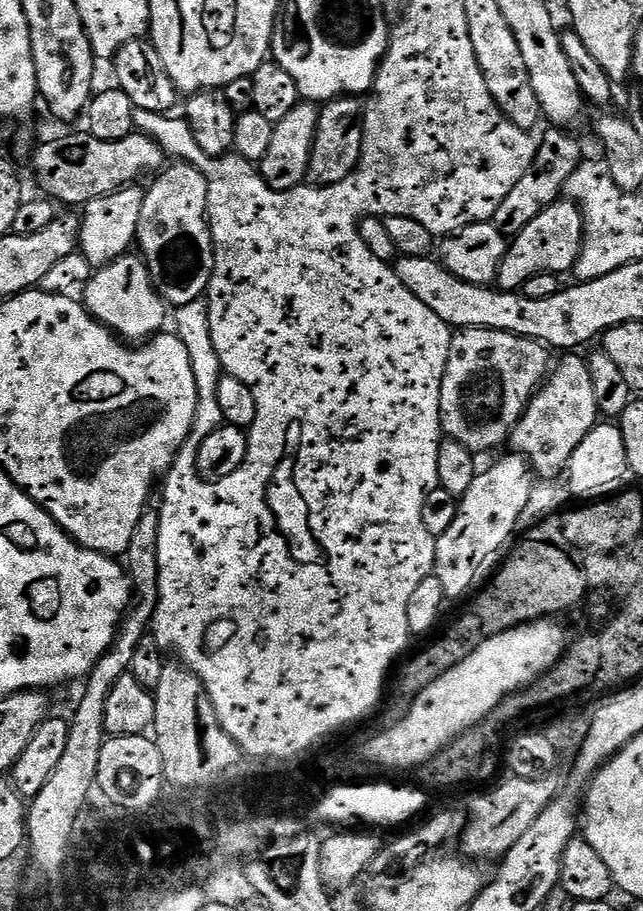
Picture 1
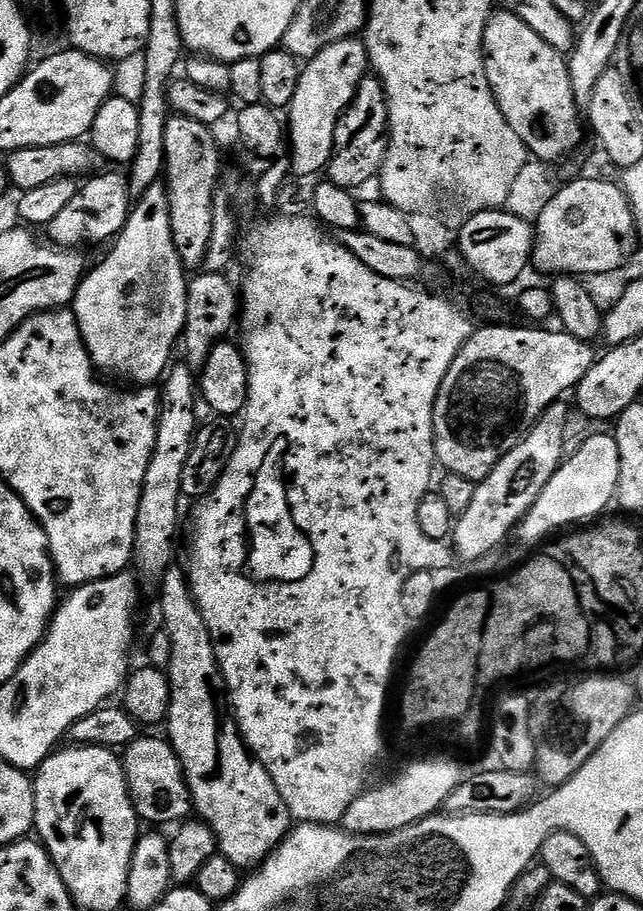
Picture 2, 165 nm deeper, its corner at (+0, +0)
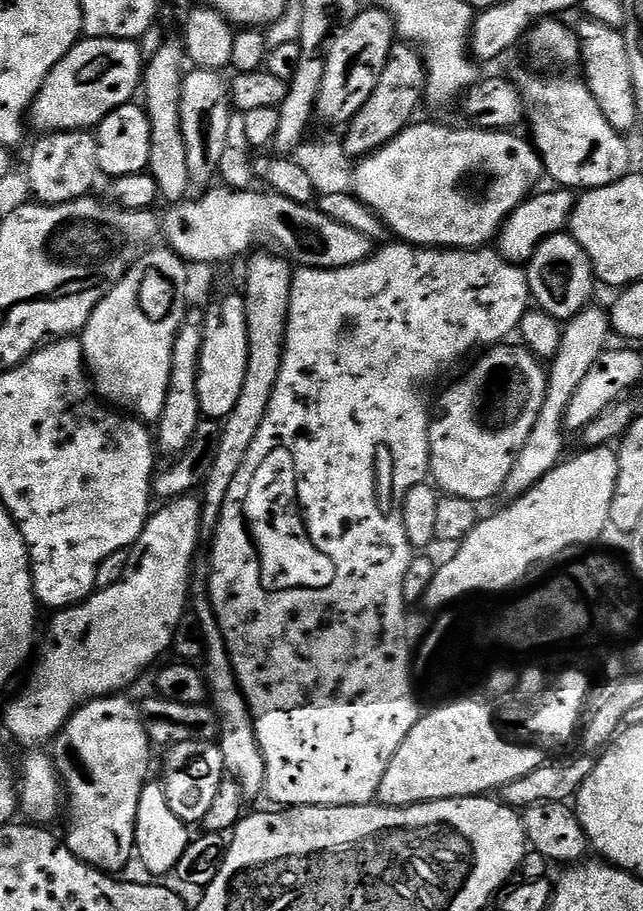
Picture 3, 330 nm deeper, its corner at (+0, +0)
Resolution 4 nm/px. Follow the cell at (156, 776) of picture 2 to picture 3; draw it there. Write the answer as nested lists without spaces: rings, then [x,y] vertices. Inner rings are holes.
[[[195,740],[182,742],[178,746],[167,749],[164,756],[164,777],[162,783],[166,790],[166,798],[170,802],[170,810],[178,814],[185,824],[196,826],[206,818],[218,790],[226,782],[224,755],[219,743],[211,740]]]

